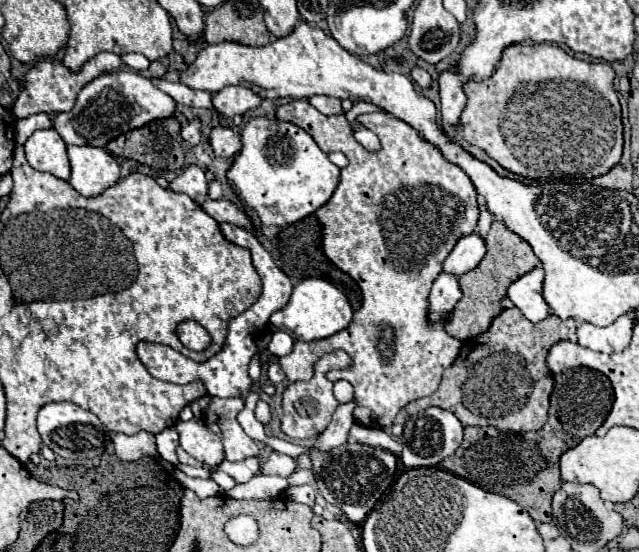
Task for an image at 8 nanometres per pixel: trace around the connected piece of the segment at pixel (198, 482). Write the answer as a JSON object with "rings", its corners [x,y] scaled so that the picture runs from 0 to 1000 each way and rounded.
{"rings":[[[272,853],[272,864],[294,886],[300,886],[313,904],[332,900],[332,897],[347,897],[347,882],[335,868],[294,868],[288,857]]]}

